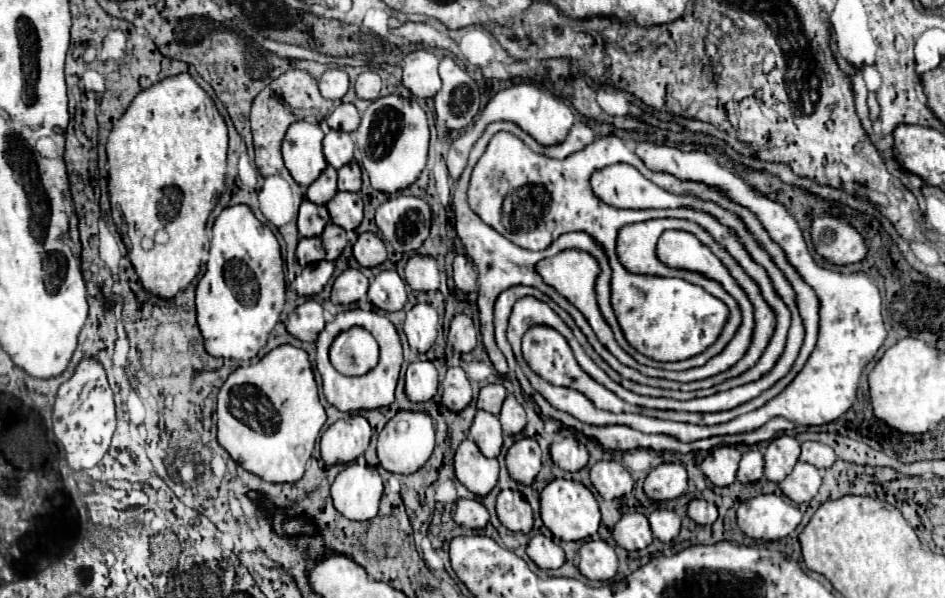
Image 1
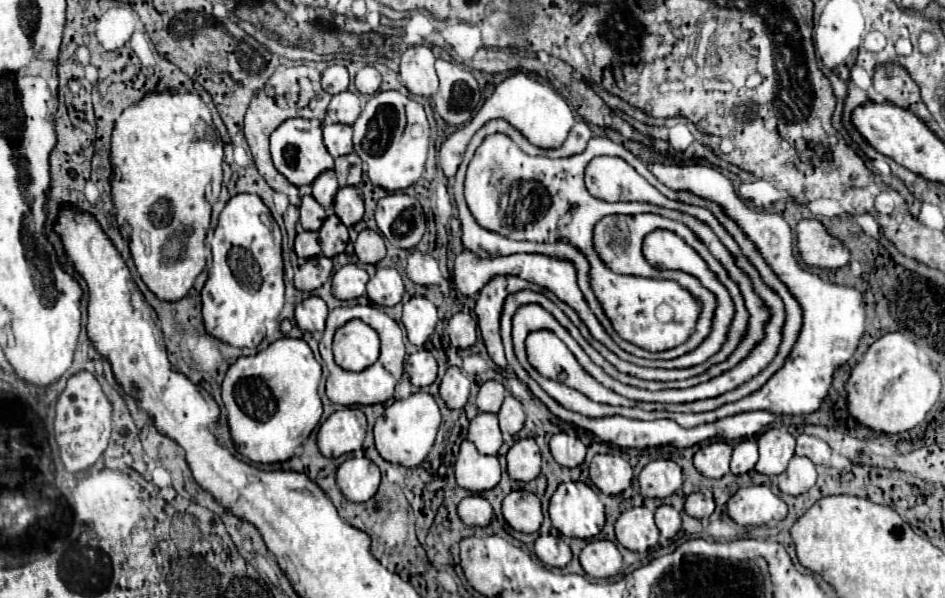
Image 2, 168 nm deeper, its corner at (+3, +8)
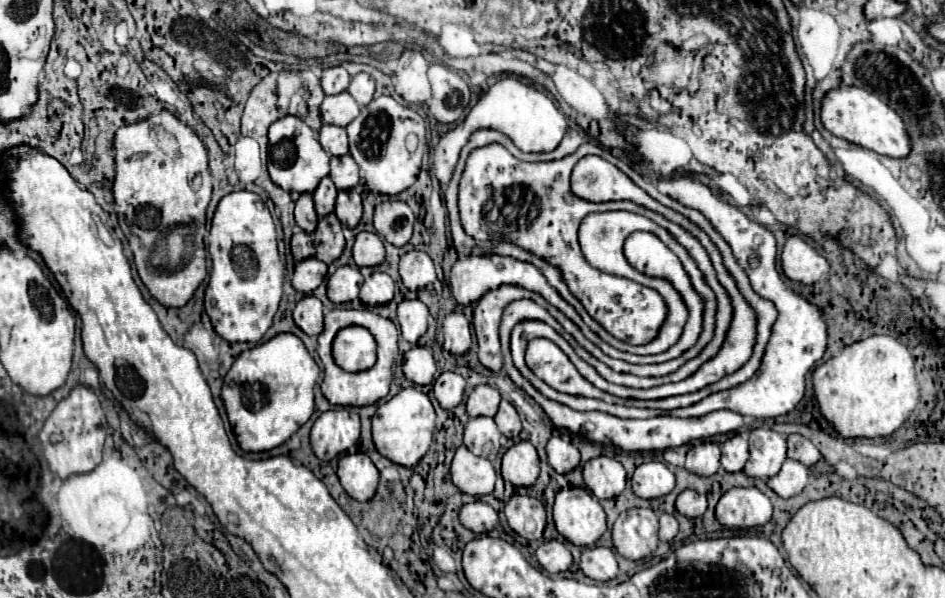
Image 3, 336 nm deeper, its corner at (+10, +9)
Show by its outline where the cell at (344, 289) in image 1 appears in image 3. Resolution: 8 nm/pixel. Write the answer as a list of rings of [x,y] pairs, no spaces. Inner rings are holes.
[[[343,265],[329,277],[327,297],[333,303],[349,303],[357,299],[361,283],[363,283],[363,275],[359,273],[359,269],[351,265]]]

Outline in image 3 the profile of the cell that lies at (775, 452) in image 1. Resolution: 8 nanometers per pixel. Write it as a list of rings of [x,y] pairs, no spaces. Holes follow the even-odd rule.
[[[753,429],[749,435],[749,461],[743,471],[749,477],[773,477],[779,473],[787,451],[787,439],[773,429]]]

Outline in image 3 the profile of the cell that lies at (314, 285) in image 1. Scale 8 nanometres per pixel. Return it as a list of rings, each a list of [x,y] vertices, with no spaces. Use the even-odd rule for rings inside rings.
[[[309,257],[301,263],[297,263],[291,283],[297,291],[309,295],[321,285],[321,281],[325,279],[325,273],[327,273],[327,265],[315,257]]]

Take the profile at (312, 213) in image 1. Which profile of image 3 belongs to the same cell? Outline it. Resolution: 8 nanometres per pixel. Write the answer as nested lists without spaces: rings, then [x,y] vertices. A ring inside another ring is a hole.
[[[301,193],[301,197],[297,199],[297,203],[295,203],[295,221],[303,231],[307,231],[307,233],[315,231],[319,217],[315,213],[311,193]]]

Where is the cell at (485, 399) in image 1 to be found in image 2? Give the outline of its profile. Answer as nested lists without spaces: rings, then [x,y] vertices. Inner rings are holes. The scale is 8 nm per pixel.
[[[490,380],[490,382],[484,382],[480,386],[480,392],[476,396],[476,406],[478,406],[480,412],[496,414],[500,410],[500,406],[502,406],[504,398],[506,398],[504,386],[500,382],[496,382],[496,380]]]

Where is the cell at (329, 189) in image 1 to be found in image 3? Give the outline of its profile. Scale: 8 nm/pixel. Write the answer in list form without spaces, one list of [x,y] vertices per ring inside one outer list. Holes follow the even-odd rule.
[[[323,177],[321,183],[317,185],[317,189],[313,191],[313,197],[315,197],[315,211],[317,211],[317,215],[325,217],[325,215],[333,213],[337,187],[333,185],[333,181],[329,177]]]

